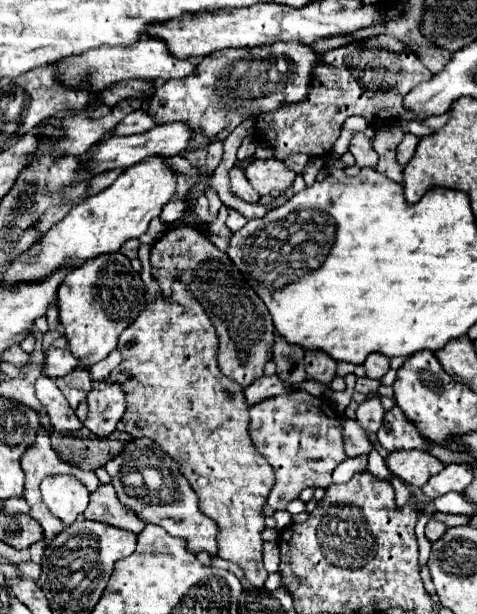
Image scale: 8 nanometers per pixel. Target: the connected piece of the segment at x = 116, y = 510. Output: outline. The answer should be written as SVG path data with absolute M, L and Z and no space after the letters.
M100 483L98 489L90 495L90 505L84 511L86 519L108 523L132 533L140 533L144 529L144 521L132 515L130 509L120 505L116 491L110 483Z

